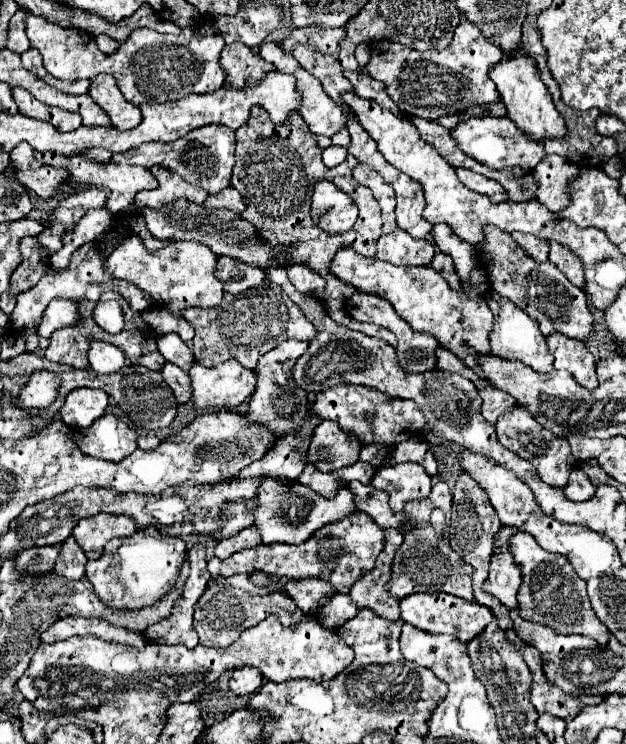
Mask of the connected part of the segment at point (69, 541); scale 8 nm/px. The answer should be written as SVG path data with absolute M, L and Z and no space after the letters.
M74 536L66 538L66 542L62 542L58 548L60 548L60 556L58 556L58 560L56 560L54 572L58 572L60 576L70 576L70 578L74 578L72 570L80 570L80 576L82 576L82 574L84 574L82 570L84 570L84 566L86 566L88 560L86 560L84 552L78 548Z

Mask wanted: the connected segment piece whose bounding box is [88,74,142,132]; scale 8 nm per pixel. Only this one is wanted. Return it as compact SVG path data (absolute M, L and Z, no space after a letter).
M106 74L96 76L90 82L88 94L110 116L110 122L116 130L124 132L124 130L132 130L134 126L140 124L140 120L142 120L140 108L132 106L130 102L126 102L122 98L112 76L106 76Z

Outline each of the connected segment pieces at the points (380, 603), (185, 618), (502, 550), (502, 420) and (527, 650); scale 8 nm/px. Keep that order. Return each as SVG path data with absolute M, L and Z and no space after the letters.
M384 530L386 532L386 546L376 560L372 572L368 572L354 588L350 590L350 598L358 608L368 608L376 616L386 620L400 620L400 598L394 598L388 592L388 582L392 576L392 560L394 552L404 542L404 536L398 530Z
M174 602L168 618L146 626L144 640L154 644L184 644L186 648L196 648L198 634L192 628L192 610L176 610Z
M500 526L494 534L494 554L490 558L490 576L486 580L486 592L494 594L504 606L516 612L516 592L518 584L522 584L520 568L514 564L514 558L508 550L510 538L518 532L514 526Z
M514 406L512 412L506 412L498 418L496 422L496 434L498 434L498 442L512 450L514 454L522 456L524 460L532 462L532 466L536 468L538 476L554 488L564 488L568 482L568 476L572 472L572 468L576 466L576 458L570 452L570 444L564 436L554 436L554 432L550 432L548 428L542 428L524 408Z
M506 630L506 636L510 636L510 642L518 644L522 656L526 656L526 664L534 676L530 700L536 706L538 714L548 712L548 714L554 714L568 722L574 716L578 716L578 712L582 712L584 706L594 706L604 700L604 696L586 696L586 694L574 696L574 694L562 692L558 686L554 686L546 680L544 670L542 670L542 654L534 646L522 646L516 632Z

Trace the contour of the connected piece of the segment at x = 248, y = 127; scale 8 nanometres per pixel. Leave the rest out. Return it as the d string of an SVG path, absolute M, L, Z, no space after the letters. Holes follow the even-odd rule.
M254 106L250 112L250 120L236 130L236 166L230 184L232 188L238 188L238 192L242 192L242 198L246 200L246 210L242 212L242 216L256 224L256 228L260 228L264 240L290 246L290 252L280 258L280 264L298 262L318 272L320 276L326 276L326 294L338 300L346 300L354 290L348 284L342 284L336 276L330 276L330 260L342 246L354 246L358 254L374 256L376 242L382 232L378 202L374 200L370 188L354 182L352 178L352 168L356 164L358 160L354 156L348 156L340 166L326 168L322 162L322 148L318 146L318 140L310 132L308 124L302 122L302 116L290 116L286 124L278 126L266 116L264 108ZM320 178L326 178L348 192L360 208L356 224L346 234L328 234L318 228L310 216L312 188L314 182Z

